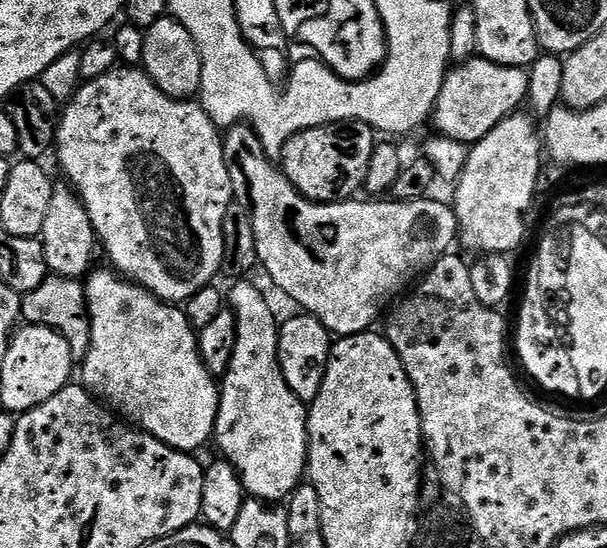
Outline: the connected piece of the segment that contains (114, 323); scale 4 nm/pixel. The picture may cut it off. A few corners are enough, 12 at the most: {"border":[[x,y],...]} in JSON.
{"border":[[84,282],[82,385],[175,450],[213,437],[218,382],[179,305]]}

